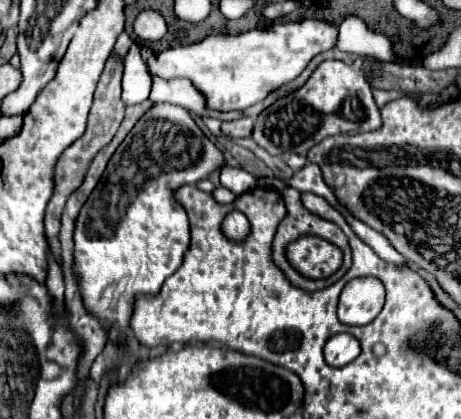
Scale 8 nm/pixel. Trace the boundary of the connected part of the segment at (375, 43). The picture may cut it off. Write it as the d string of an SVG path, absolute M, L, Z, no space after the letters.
M347 16L341 22L335 48L357 56L375 57L384 61L394 59L391 41L381 33L370 31L357 16Z

